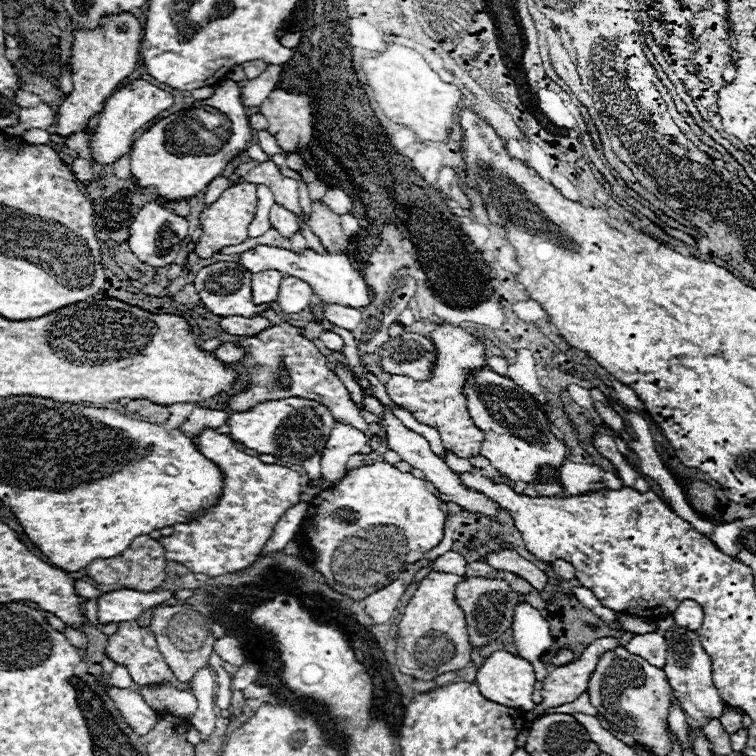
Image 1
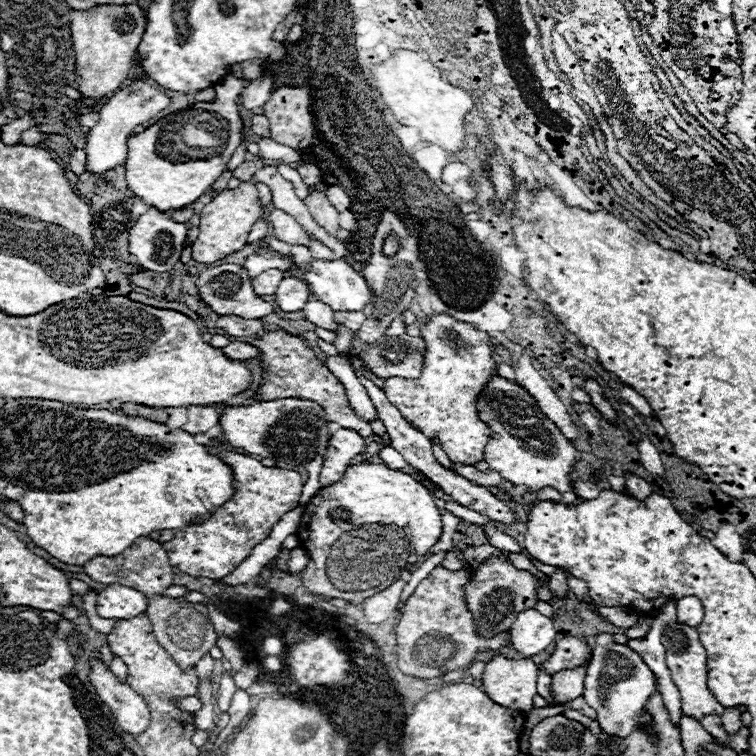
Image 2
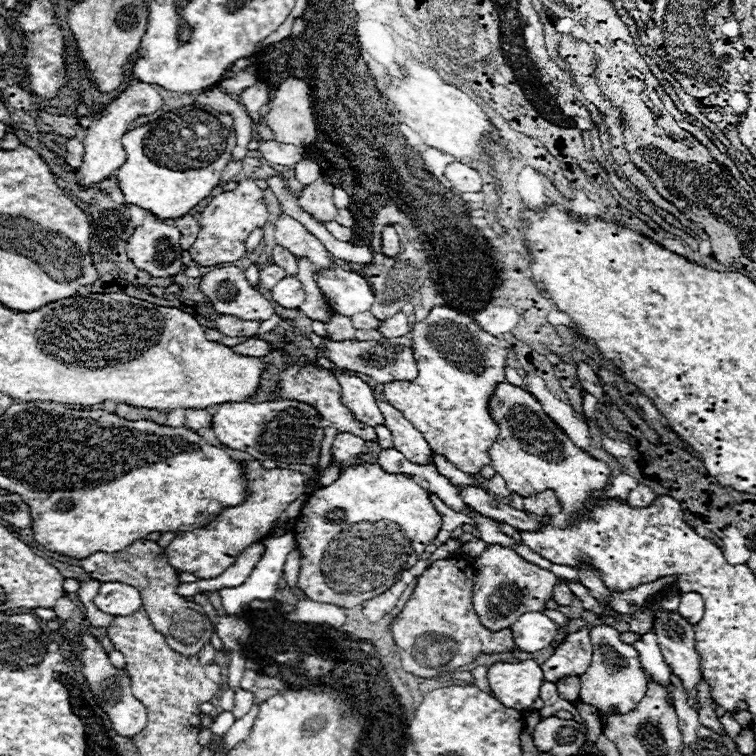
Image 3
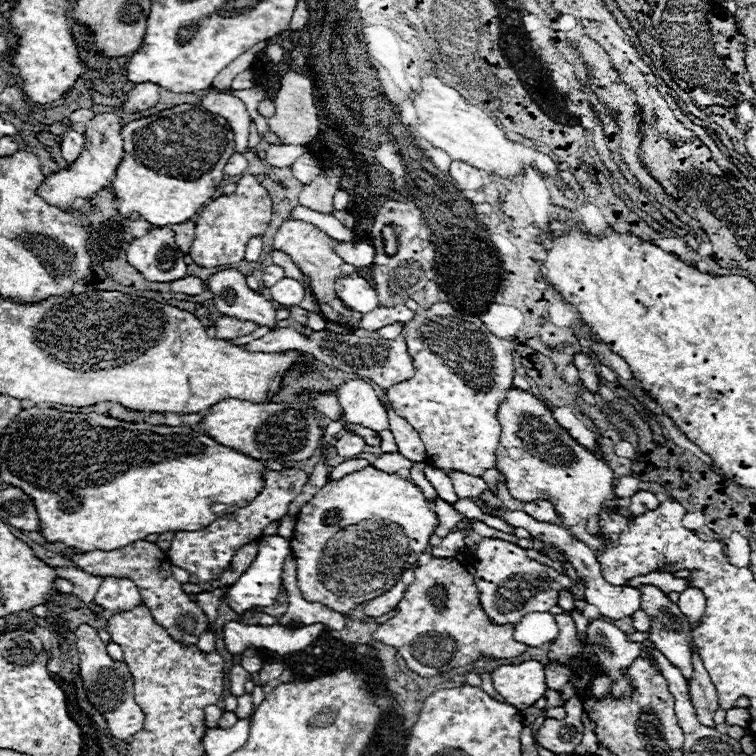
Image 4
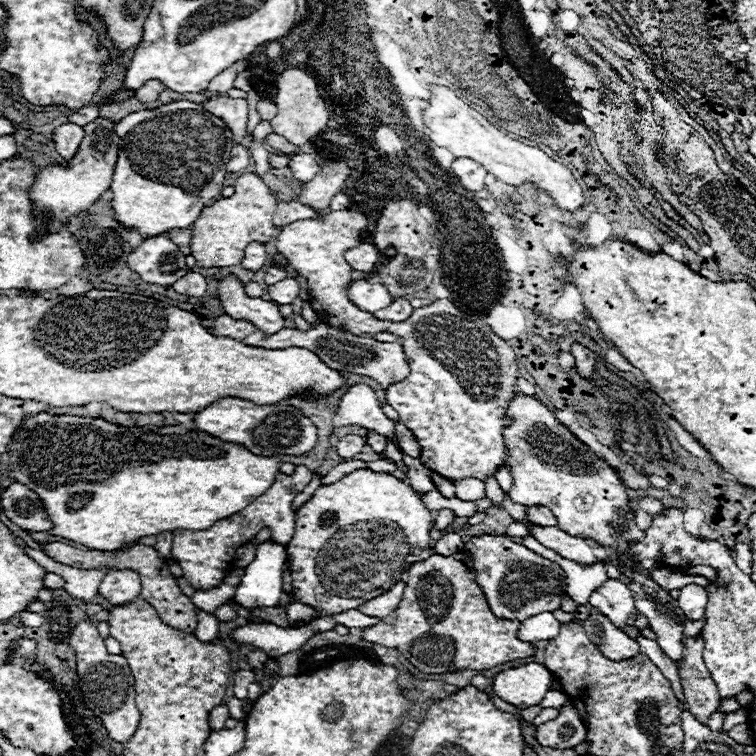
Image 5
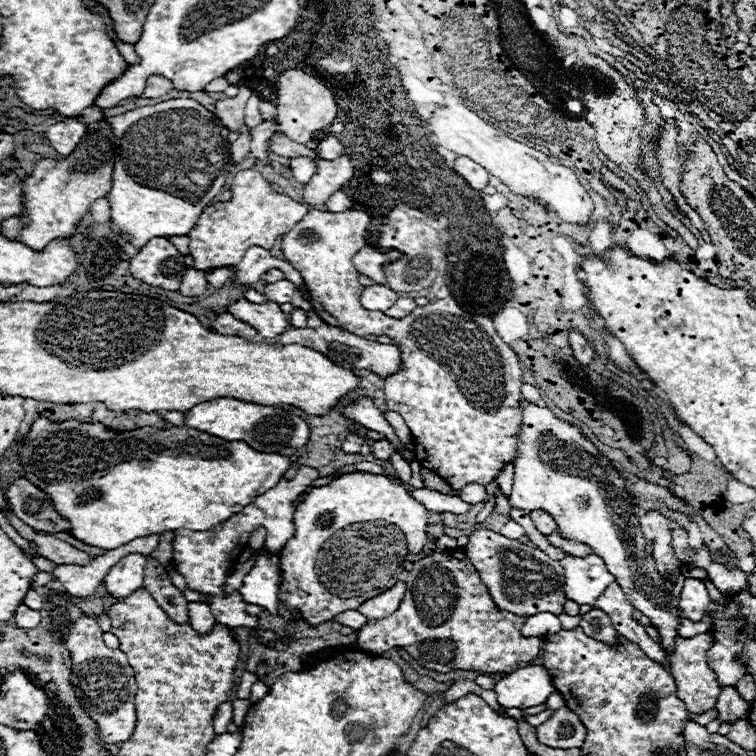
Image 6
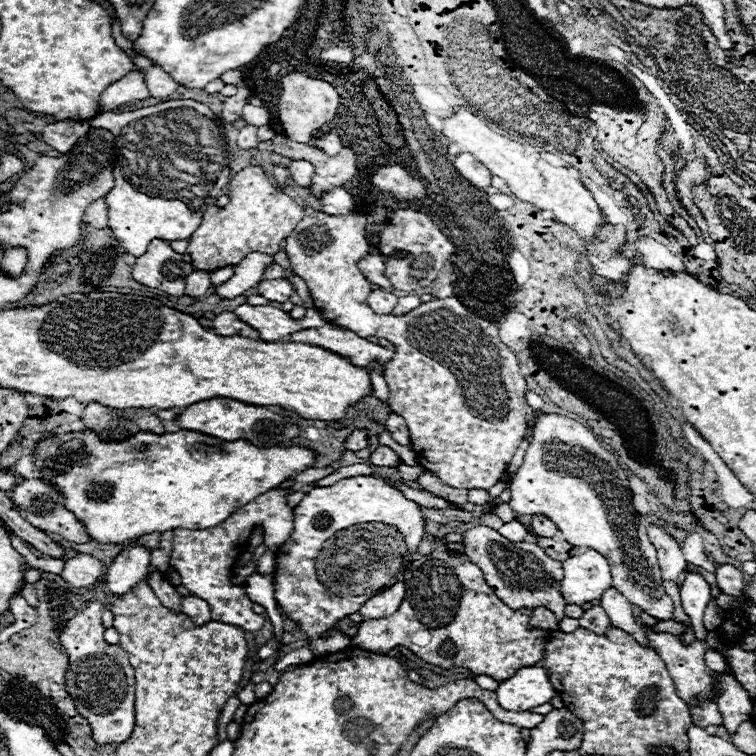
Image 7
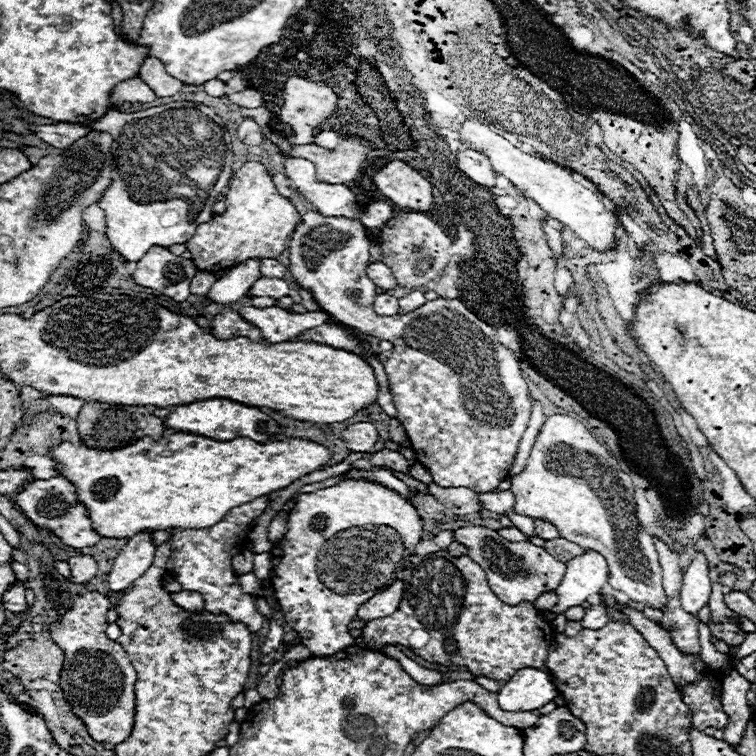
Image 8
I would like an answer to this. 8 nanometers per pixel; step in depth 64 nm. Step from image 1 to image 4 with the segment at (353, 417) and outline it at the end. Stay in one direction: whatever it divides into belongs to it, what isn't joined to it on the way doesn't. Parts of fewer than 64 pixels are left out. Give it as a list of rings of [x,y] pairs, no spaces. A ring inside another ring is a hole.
[[[330,394],[316,396],[316,398],[314,398],[314,404],[316,404],[316,408],[318,408],[320,412],[324,412],[330,420],[340,418],[340,414],[342,414],[342,408],[340,408],[336,396],[330,396]],[[348,424],[346,428],[350,428],[350,430],[354,430],[358,436],[362,436],[364,438],[364,442],[366,444],[370,444],[370,446],[380,446],[380,436],[378,436],[378,432],[374,432],[374,430],[370,430],[370,428],[364,428],[364,426],[358,426],[358,424]]]

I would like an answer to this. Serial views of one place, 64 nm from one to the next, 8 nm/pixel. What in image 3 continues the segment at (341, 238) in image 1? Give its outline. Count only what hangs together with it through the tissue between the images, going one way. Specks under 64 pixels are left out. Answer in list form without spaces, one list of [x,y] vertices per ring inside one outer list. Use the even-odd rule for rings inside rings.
[[[322,176],[318,182],[308,184],[302,190],[300,206],[318,220],[334,220],[338,210],[332,202],[332,190],[334,190],[334,184],[330,182],[330,178]]]

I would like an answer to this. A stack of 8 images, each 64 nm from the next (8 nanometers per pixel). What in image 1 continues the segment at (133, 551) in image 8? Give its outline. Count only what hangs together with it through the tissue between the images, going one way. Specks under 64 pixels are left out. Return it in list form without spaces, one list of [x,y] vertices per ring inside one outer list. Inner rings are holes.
[[[128,588],[104,592],[98,598],[98,620],[102,624],[108,624],[108,622],[118,624],[118,622],[136,620],[144,610],[160,602],[168,602],[172,600],[172,596],[174,592],[168,592],[168,590],[152,592],[152,594],[144,594],[144,592],[128,590]]]

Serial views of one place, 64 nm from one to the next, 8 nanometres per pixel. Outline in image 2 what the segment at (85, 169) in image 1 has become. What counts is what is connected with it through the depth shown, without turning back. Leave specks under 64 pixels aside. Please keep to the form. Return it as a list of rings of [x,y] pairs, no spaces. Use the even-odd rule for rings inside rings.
[[[74,150],[72,154],[70,154],[70,162],[68,162],[68,166],[70,166],[70,170],[74,172],[74,174],[84,174],[84,164],[86,164],[86,154],[84,154],[84,150]]]

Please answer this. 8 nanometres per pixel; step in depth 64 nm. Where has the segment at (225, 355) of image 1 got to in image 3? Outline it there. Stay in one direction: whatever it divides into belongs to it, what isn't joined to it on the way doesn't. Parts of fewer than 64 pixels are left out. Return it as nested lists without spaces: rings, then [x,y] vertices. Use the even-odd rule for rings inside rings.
[[[250,340],[244,344],[232,346],[232,350],[242,356],[268,356],[274,348],[272,348],[272,342],[268,342],[268,340]]]

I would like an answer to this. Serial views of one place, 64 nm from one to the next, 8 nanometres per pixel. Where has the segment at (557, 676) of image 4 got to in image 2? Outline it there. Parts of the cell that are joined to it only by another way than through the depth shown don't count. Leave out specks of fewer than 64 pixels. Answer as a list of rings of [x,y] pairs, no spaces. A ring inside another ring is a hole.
[[[566,636],[556,644],[552,656],[542,664],[544,672],[554,676],[560,670],[572,670],[584,666],[590,658],[590,644],[582,636]]]

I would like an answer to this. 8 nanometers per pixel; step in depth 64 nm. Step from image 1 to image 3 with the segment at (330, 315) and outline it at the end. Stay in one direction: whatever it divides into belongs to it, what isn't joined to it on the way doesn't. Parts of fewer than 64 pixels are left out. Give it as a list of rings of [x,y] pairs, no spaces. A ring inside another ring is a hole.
[[[360,312],[356,316],[352,316],[352,326],[354,328],[362,328],[362,330],[376,330],[382,326],[384,320],[374,318],[370,312]]]

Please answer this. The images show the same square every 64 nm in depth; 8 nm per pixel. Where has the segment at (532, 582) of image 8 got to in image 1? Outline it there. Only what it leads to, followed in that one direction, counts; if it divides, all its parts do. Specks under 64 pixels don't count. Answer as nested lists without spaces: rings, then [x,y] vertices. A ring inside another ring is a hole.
[[[478,576],[478,578],[466,578],[464,582],[460,582],[456,586],[456,600],[460,604],[460,608],[466,614],[466,624],[468,624],[468,634],[470,640],[474,644],[474,654],[472,654],[472,662],[474,664],[482,664],[484,658],[480,658],[480,650],[490,644],[492,640],[500,638],[512,624],[512,616],[514,616],[514,606],[518,602],[526,602],[526,598],[512,590],[512,586],[502,580],[502,578],[486,578],[486,576]]]

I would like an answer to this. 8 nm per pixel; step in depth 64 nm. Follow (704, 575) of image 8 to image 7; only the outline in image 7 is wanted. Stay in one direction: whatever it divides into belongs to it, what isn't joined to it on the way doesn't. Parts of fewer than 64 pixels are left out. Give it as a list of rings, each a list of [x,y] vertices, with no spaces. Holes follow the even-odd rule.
[[[686,572],[686,578],[680,586],[680,598],[682,598],[682,608],[690,616],[696,638],[706,640],[708,630],[704,628],[702,614],[710,602],[710,584],[702,578],[698,572]],[[708,648],[708,650],[706,650],[704,662],[706,662],[708,668],[712,668],[712,670],[718,672],[718,674],[722,674],[722,672],[726,670],[726,658],[724,658],[718,650],[714,650],[714,648]]]

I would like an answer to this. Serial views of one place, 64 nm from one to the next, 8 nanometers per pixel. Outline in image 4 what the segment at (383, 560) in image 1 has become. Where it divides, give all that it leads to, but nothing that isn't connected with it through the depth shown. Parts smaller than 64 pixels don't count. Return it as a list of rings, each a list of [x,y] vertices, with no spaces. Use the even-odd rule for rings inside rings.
[[[372,466],[338,482],[326,482],[296,518],[300,518],[300,528],[294,528],[290,544],[302,598],[342,614],[388,592],[398,582],[394,578],[402,574],[408,556],[422,554],[438,526],[418,486]]]

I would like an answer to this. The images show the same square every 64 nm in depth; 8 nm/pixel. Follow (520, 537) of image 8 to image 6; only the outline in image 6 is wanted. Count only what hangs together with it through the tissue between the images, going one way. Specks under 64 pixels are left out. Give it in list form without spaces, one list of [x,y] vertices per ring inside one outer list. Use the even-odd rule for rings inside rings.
[[[510,520],[504,527],[501,529],[500,534],[506,536],[507,538],[518,540],[525,535],[525,531],[520,526],[520,524]]]

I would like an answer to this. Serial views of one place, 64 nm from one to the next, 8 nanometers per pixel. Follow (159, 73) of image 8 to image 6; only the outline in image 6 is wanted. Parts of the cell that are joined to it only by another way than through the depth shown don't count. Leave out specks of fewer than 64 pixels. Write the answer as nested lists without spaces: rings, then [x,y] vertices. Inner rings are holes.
[[[114,38],[114,42],[116,42],[116,48],[120,50],[120,54],[128,60],[128,62],[138,62],[140,58],[134,54],[134,46],[132,44],[124,44],[122,40],[118,40],[118,38]],[[156,74],[156,76],[150,76],[150,78],[148,78],[142,98],[158,98],[158,96],[168,94],[172,88],[174,88],[174,84],[172,84],[168,78]]]

